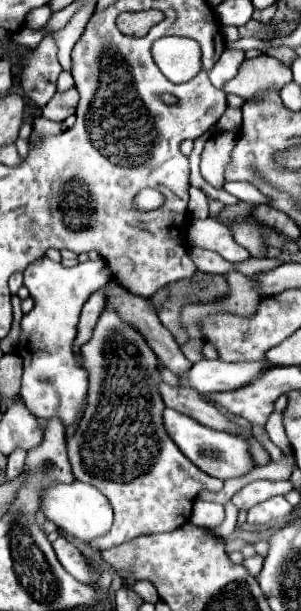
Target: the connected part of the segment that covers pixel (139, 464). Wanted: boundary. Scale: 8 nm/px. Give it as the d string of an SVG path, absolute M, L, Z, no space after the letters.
M110 304L104 306L92 340L82 344L80 354L82 366L86 368L90 380L88 406L74 436L68 440L68 458L76 480L92 482L94 488L108 496L114 508L114 524L110 532L100 540L94 540L92 548L108 550L142 534L170 532L174 528L180 528L180 524L190 518L196 496L202 490L220 492L222 480L216 480L196 468L170 440L162 422L162 412L166 404L160 396L162 376L158 372L158 356L146 344L144 336L140 336L140 332L136 332L128 322L124 322Z

